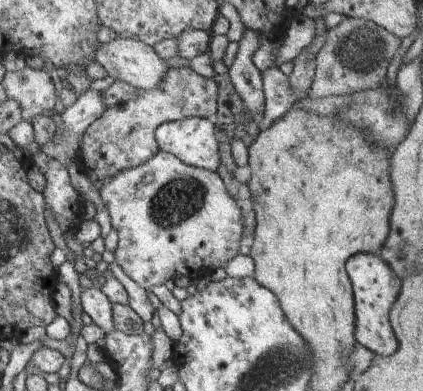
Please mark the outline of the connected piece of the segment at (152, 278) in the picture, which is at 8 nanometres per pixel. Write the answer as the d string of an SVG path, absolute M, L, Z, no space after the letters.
M159 150L146 162L113 174L102 183L99 195L119 236L115 262L120 265L126 276L147 291L164 285L170 279L188 276L197 280L204 274L214 272L239 254L245 238L242 209L228 192L217 171L196 168L166 151Z

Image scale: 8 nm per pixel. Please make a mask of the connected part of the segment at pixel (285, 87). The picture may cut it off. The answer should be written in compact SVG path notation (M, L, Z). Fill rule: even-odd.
M269 68L261 73L263 93L266 104L266 118L274 120L286 114L306 93L294 91L288 83L288 77L279 68Z

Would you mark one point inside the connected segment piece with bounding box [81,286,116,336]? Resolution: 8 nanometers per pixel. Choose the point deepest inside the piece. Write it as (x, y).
(96, 304)

